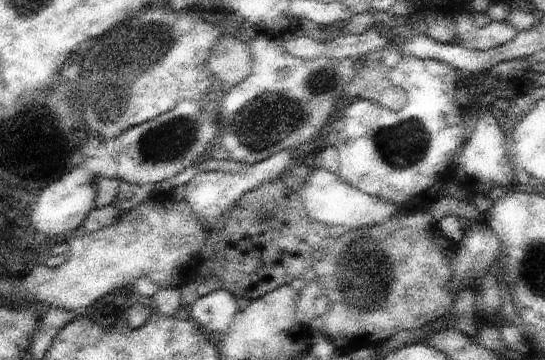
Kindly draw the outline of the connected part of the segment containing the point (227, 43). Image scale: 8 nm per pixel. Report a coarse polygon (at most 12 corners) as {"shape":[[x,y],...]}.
{"shape":[[223,32],[207,66],[218,85],[235,86],[251,74],[251,47]]}

